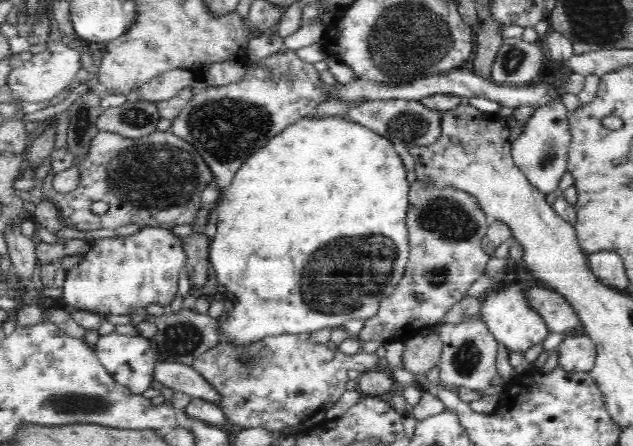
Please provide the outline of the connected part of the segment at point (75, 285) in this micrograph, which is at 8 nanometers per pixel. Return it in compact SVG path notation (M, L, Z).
M156 226L145 227L127 237L98 238L90 243L90 249L82 255L81 262L66 270L61 297L67 308L99 313L102 316L128 314L136 308L146 307L147 304L171 307L178 295L177 278L185 268L186 260L183 237L175 235L172 230Z

